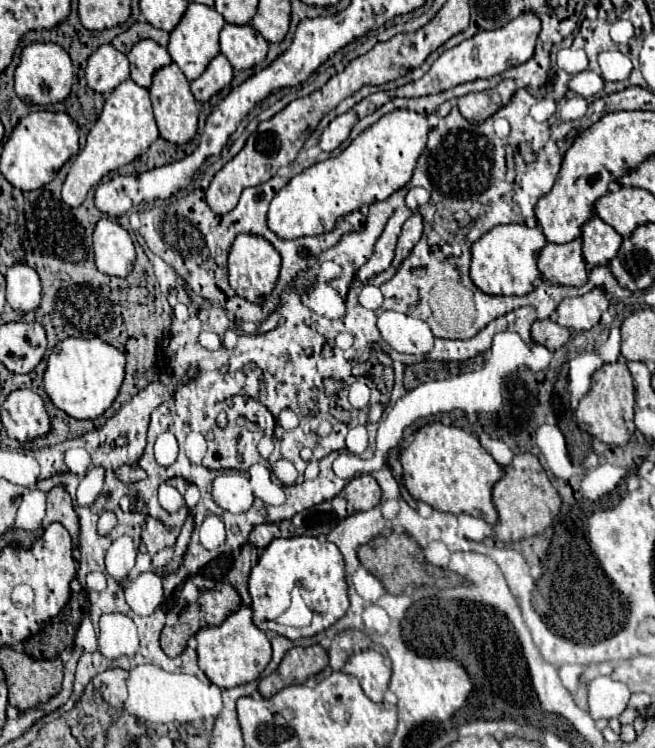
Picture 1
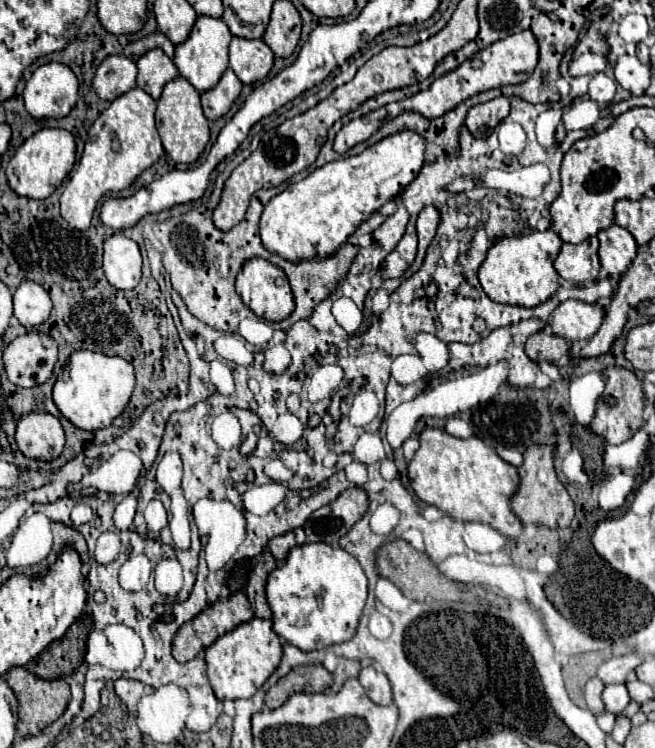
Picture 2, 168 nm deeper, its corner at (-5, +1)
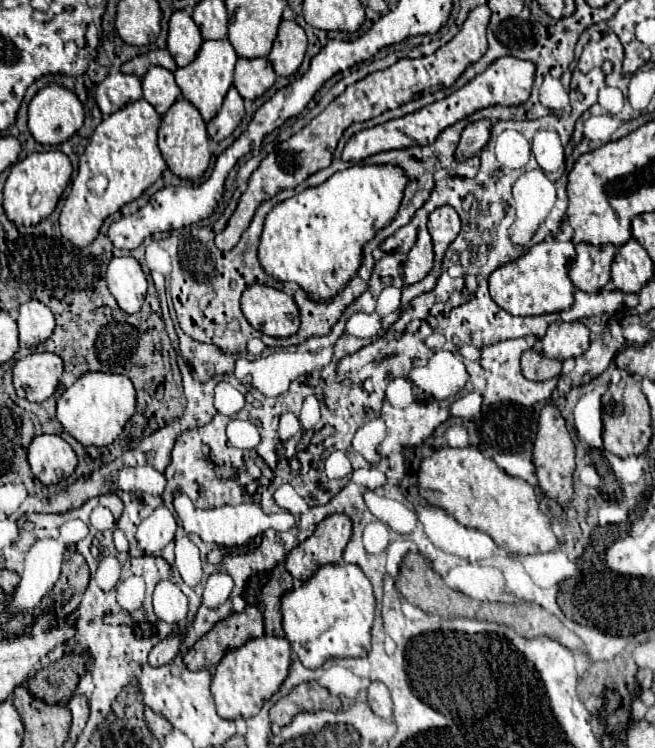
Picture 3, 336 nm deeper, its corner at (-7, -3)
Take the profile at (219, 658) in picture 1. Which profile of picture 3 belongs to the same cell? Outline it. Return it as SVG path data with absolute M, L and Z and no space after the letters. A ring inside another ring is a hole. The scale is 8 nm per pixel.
M278 636L252 638L246 644L228 650L216 664L216 672L212 676L212 696L216 700L218 714L228 720L236 716L254 716L262 708L264 700L268 700L280 688L288 676L290 662L290 642Z

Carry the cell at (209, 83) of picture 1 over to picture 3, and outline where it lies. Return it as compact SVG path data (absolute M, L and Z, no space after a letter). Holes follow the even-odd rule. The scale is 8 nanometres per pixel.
M232 86L228 90L228 94L224 96L224 102L222 102L220 110L208 122L210 138L216 140L216 142L224 140L226 136L230 136L234 132L234 128L240 124L242 118L244 118L244 100L238 94L238 90Z

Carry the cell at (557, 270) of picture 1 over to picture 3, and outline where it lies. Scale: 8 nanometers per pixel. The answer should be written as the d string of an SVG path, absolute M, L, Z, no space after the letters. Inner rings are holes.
M576 244L576 258L568 270L572 284L582 292L600 292L610 280L610 262L616 250L614 244Z

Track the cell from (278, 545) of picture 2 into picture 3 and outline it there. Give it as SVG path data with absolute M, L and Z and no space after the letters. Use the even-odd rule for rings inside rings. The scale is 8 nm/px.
M332 514L316 526L310 538L288 552L284 566L294 578L306 580L306 576L314 574L314 568L318 564L340 562L350 538L352 518L346 514Z

